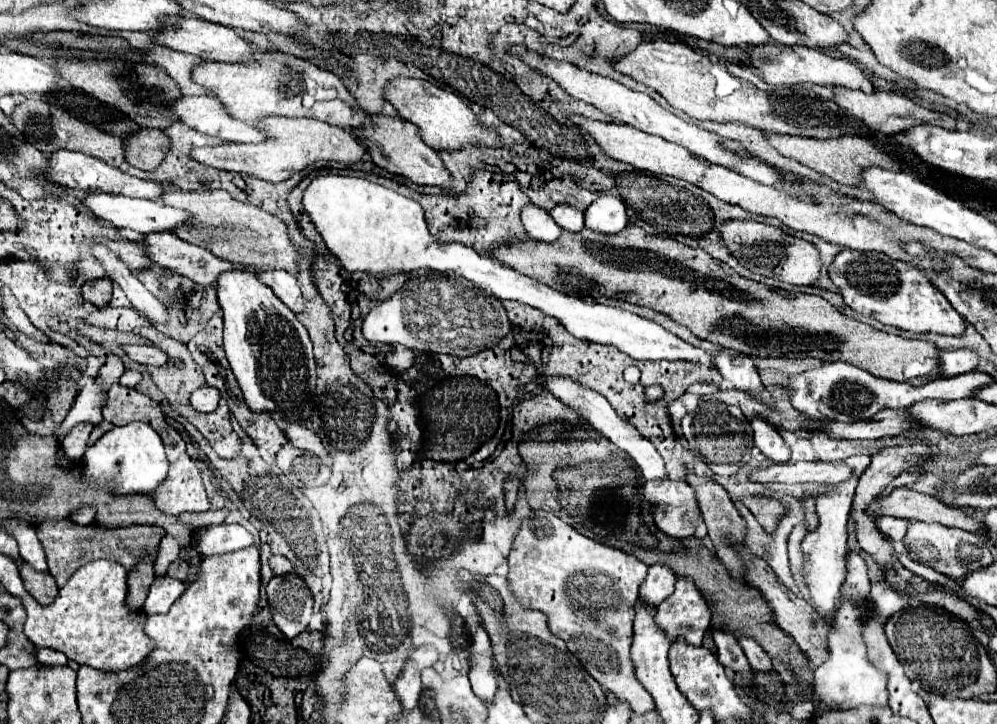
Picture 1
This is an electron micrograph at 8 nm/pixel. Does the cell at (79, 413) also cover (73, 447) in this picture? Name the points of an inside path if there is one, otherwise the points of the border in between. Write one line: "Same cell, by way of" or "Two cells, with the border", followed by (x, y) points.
Two cells, with the border (61, 443), (65, 439), (65, 436), (67, 434), (70, 434), (71, 430), (75, 426), (77, 426), (77, 424), (91, 423), (94, 425)

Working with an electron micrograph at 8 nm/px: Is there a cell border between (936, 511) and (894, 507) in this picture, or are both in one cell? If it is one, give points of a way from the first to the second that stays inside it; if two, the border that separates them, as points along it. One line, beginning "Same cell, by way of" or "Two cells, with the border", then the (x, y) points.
Same cell, by way of (915, 511)

